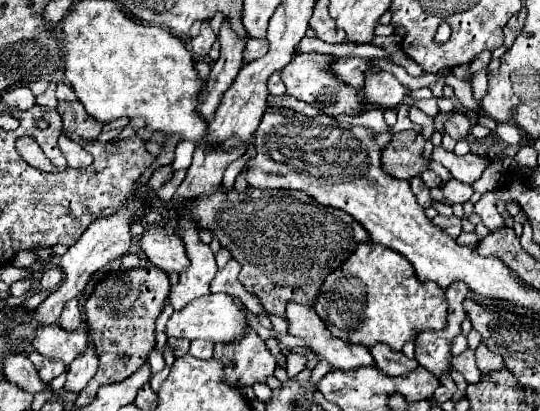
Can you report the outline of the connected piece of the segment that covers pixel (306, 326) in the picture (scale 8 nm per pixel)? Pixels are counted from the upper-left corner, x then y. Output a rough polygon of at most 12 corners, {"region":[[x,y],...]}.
{"region":[[286,304],[292,336],[334,368],[372,366],[366,346],[334,338],[314,308]]}

